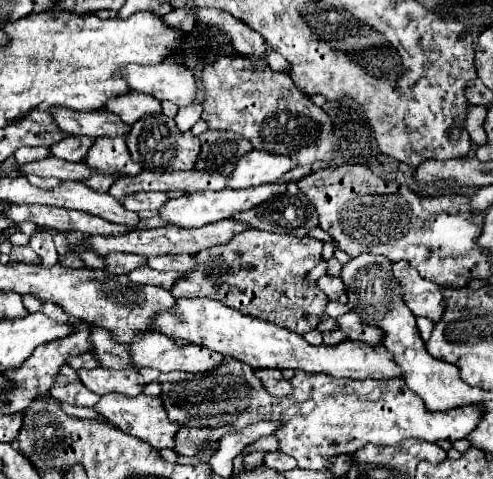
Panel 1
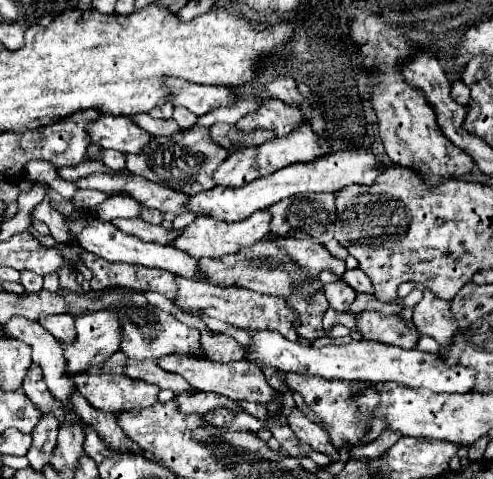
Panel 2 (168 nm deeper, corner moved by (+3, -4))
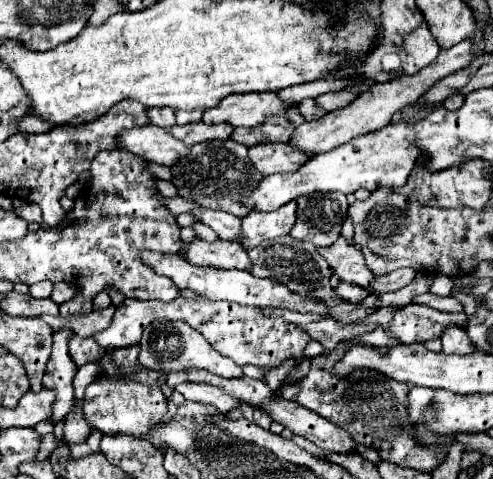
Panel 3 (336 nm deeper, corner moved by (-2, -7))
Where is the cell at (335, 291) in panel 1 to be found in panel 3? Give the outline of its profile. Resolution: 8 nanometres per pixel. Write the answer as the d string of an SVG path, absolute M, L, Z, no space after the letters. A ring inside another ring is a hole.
M339 282L339 288L335 292L337 292L337 296L341 296L347 302L363 302L369 296L369 292L365 288L351 284L351 282Z

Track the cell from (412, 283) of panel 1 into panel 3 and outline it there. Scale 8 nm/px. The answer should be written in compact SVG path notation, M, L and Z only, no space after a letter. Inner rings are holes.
M459 326L445 328L441 342L443 342L443 354L471 354L475 350L471 348L471 340L467 332Z

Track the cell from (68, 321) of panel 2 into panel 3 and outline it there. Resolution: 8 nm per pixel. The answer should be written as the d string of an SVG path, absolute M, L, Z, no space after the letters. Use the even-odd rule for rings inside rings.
M73 336L69 342L69 356L77 366L95 362L103 356L103 348L99 348L99 344L93 338L81 338L81 336Z

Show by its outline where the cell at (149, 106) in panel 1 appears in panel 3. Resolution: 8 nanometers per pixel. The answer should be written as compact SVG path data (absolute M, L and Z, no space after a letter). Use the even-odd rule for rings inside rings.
M195 122L195 124L185 124L185 126L171 126L169 132L183 140L187 146L191 144L199 144L203 140L231 140L231 132L235 128L231 124L203 124L203 122Z

